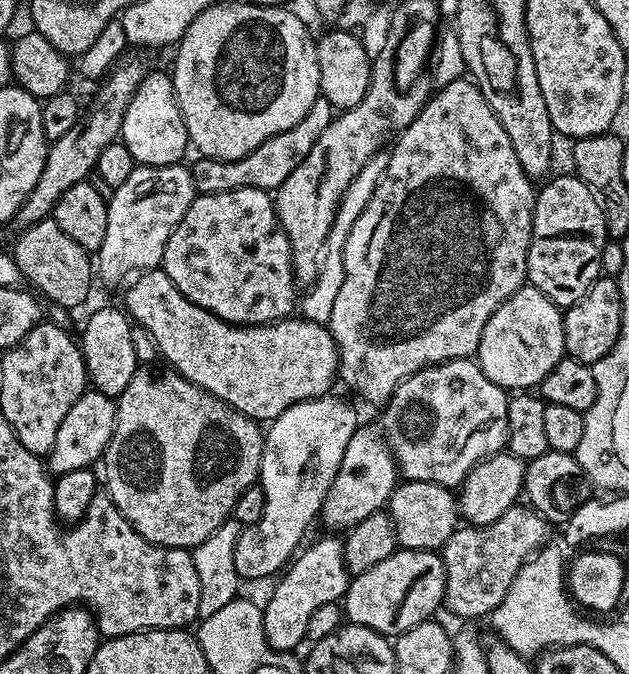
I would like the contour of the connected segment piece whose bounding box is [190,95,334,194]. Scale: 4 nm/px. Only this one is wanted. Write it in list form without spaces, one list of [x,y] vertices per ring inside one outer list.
[[[322,95],[317,96],[314,106],[290,130],[282,134],[274,134],[262,146],[258,146],[250,154],[246,154],[237,160],[209,160],[207,158],[197,159],[196,165],[191,165],[190,171],[196,182],[197,193],[205,192],[225,192],[231,188],[263,188],[265,190],[275,190],[294,174],[294,170],[310,154],[310,149],[314,147],[314,142],[325,132],[326,126],[330,126],[334,115],[334,109],[331,102]]]

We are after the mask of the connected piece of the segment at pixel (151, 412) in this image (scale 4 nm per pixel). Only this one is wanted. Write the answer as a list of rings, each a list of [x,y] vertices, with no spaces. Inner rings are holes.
[[[167,366],[156,367],[137,367],[134,378],[130,378],[130,386],[126,386],[126,390],[118,397],[114,434],[102,457],[102,465],[104,464],[102,480],[103,483],[104,480],[108,483],[106,491],[108,497],[114,502],[114,506],[118,506],[126,522],[130,522],[130,526],[134,526],[134,530],[138,530],[142,538],[163,548],[191,550],[197,548],[202,542],[206,542],[206,538],[210,538],[210,534],[214,534],[218,526],[222,526],[230,519],[234,502],[242,498],[242,490],[257,483],[265,433],[257,421],[234,410],[226,402],[222,402],[220,406],[220,399],[217,396],[202,390],[194,382],[182,378],[182,374],[178,374]],[[154,436],[162,444],[160,454],[164,462],[160,468],[160,478],[148,476],[150,472],[148,464],[154,464]]]

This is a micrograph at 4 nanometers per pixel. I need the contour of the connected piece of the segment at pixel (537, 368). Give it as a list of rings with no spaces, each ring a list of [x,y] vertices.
[[[525,286],[494,310],[490,322],[480,335],[480,345],[475,359],[482,374],[505,390],[532,390],[540,385],[542,378],[563,360],[564,318],[561,309],[546,294]]]

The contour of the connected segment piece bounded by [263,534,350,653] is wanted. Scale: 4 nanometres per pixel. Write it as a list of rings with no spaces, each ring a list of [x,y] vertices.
[[[324,535],[328,536],[314,541],[312,545],[309,543],[287,565],[286,571],[275,581],[275,583],[277,582],[276,589],[273,590],[268,604],[263,605],[264,637],[268,645],[274,650],[295,653],[296,647],[300,643],[305,643],[306,626],[309,625],[309,619],[314,610],[327,603],[339,601],[342,590],[348,587],[350,573],[344,561],[343,539],[337,538],[335,540],[332,537],[335,535]]]

